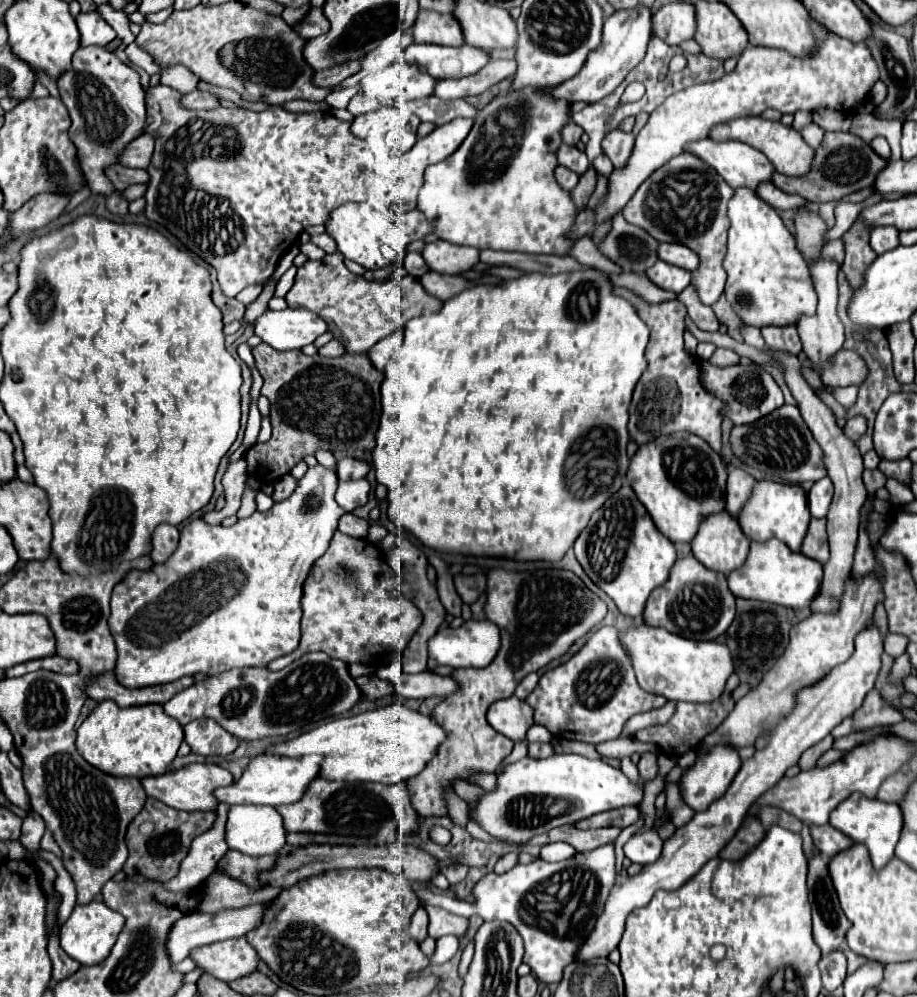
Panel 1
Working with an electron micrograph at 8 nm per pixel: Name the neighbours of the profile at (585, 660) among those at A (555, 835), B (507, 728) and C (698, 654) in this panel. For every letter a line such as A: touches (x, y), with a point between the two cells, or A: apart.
A: apart
B: touches (531, 708)
C: touches (635, 673)

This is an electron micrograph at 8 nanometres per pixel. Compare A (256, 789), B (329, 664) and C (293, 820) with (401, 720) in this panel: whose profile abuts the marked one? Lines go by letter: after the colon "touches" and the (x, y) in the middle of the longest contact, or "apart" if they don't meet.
A: touches (303, 755)
B: touches (337, 716)
C: touches (362, 781)

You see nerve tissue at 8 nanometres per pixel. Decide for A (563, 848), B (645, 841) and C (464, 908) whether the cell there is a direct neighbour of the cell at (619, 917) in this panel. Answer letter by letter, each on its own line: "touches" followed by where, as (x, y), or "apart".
A: apart
B: touches (658, 858)
C: touches (595, 921)

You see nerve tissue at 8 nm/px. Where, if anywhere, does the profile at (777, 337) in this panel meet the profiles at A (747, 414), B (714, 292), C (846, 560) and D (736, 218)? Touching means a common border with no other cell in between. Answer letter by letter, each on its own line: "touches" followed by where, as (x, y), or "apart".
A: apart
B: apart
C: touches (774, 350)
D: touches (778, 326)

